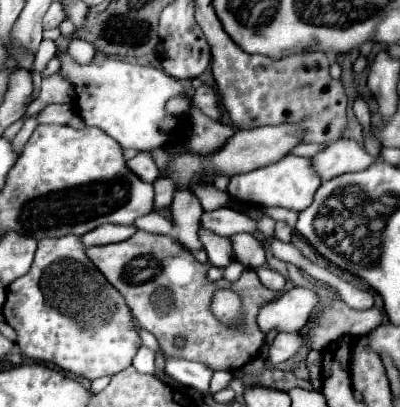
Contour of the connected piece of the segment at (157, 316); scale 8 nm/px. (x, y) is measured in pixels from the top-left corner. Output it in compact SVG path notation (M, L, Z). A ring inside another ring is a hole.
M137 231L137 235L121 243L89 247L87 257L125 297L133 317L145 331L155 335L167 357L207 363L211 371L235 371L243 367L245 361L251 361L263 345L265 333L259 331L255 317L259 307L275 297L275 291L269 291L261 285L254 269L246 268L233 285L225 279L209 283L205 279L207 265L197 263L193 255L173 237L153 235L147 231ZM217 289L229 289L241 297L243 315L239 325L225 325L213 315L211 299ZM155 291L159 291L159 295L153 295ZM175 335L183 335L187 339L183 349L173 347Z

